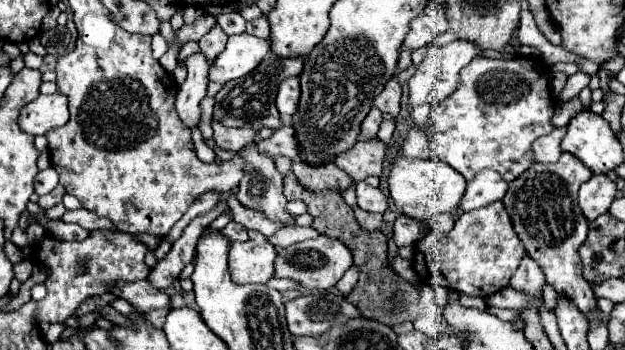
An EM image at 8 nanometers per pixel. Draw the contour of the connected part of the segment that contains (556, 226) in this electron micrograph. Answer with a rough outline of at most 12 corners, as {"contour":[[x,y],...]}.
{"contour":[[576,157],[530,165],[502,199],[526,253],[580,313],[598,311],[578,247]]}

